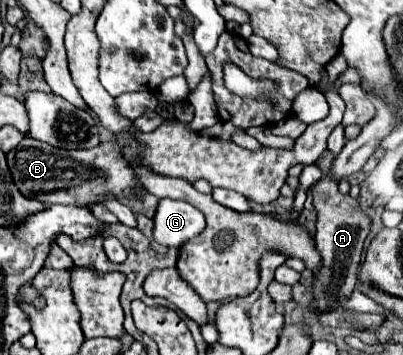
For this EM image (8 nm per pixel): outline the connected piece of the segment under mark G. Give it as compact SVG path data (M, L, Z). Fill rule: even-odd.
M161 199L153 217L153 239L163 247L183 247L205 229L205 215L187 201Z

